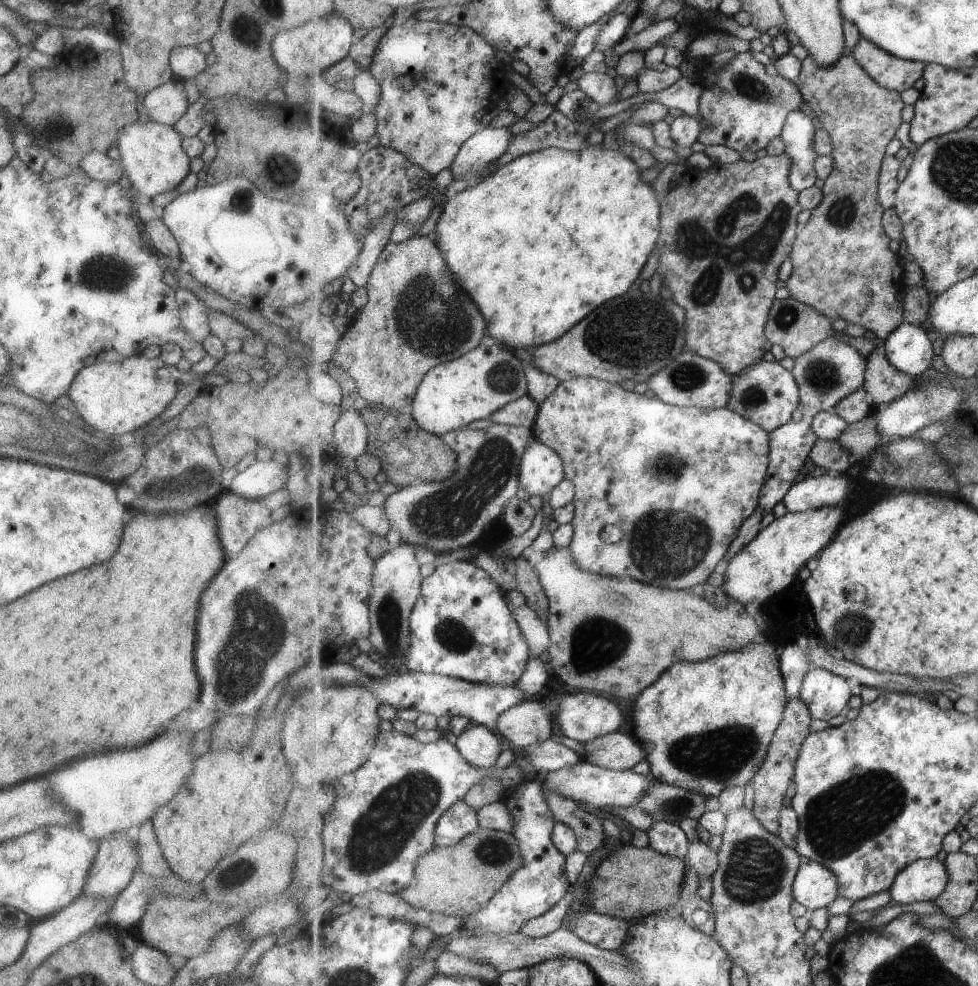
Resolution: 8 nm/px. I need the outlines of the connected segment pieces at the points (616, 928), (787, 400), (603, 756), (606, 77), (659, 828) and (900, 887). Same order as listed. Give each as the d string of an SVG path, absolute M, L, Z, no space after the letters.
M590 908L571 912L564 925L585 942L609 951L621 948L629 934L629 921L603 915Z
M761 360L747 366L743 373L732 377L734 390L731 390L731 401L727 404L727 408L755 422L769 434L790 422L795 408L799 406L799 402L801 403L799 384L793 372L783 368L779 362Z
M619 730L586 744L583 760L609 769L632 770L646 758L642 740Z
M610 71L603 74L587 72L580 77L576 87L583 90L599 106L607 106L607 104L617 102L617 94L623 93L623 89L617 88L614 77L615 75Z
M660 821L647 830L650 837L650 847L657 853L672 858L685 859L688 856L690 841L688 835L677 823Z
M937 858L921 859L899 874L890 892L898 904L911 905L935 900L948 883L949 872L944 862Z

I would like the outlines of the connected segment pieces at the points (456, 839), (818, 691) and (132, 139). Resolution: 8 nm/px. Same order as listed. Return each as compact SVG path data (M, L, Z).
M463 798L463 800L455 802L455 805L451 806L451 809L447 810L446 814L443 814L443 817L439 820L435 844L455 846L480 827L479 810L473 810Z
M813 666L800 693L811 708L813 719L828 721L844 713L853 697L846 679L825 666Z
M133 122L123 126L117 134L115 145L120 153L120 164L127 176L131 189L140 197L154 196L171 191L190 174L190 159L182 150L182 137L172 128L159 122Z

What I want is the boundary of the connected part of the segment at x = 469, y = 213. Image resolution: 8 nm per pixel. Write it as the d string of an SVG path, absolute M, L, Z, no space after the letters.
M587 146L584 150L579 150L579 152L570 152L561 148L548 147L538 152L531 152L513 160L511 163L505 164L505 166L498 168L494 173L491 173L488 177L485 177L479 184L473 185L468 190L461 192L453 197L447 197L445 199L444 205L442 206L442 213L439 217L438 223L436 225L436 230L433 234L434 238L439 244L439 248L443 250L443 254L447 254L447 266L451 268L453 272L453 278L469 292L473 294L475 302L479 304L479 308L483 310L483 314L487 314L487 322L491 322L489 326L489 334L492 338L495 338L498 342L501 342L502 345L508 349L513 350L514 348L521 348L524 350L530 351L531 349L538 348L539 346L544 346L545 344L550 344L559 338L562 338L571 328L574 328L577 325L577 322L585 319L585 316L594 313L595 310L599 309L599 306L603 306L619 296L623 296L631 289L631 286L634 286L635 282L639 279L639 274L643 270L643 266L647 264L649 260L649 254L653 252L653 249L658 247L658 241L661 236L661 226L662 226L662 205L661 201L657 200L655 197L655 192L651 188L651 182L645 183L641 180L641 172L643 169L639 168L637 162L627 156L620 149L618 150L606 150L601 146Z

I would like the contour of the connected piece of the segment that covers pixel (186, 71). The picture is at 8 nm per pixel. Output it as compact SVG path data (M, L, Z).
M179 47L170 51L168 55L168 66L175 78L182 82L193 80L197 74L201 74L205 64L205 54L202 54L196 47Z

